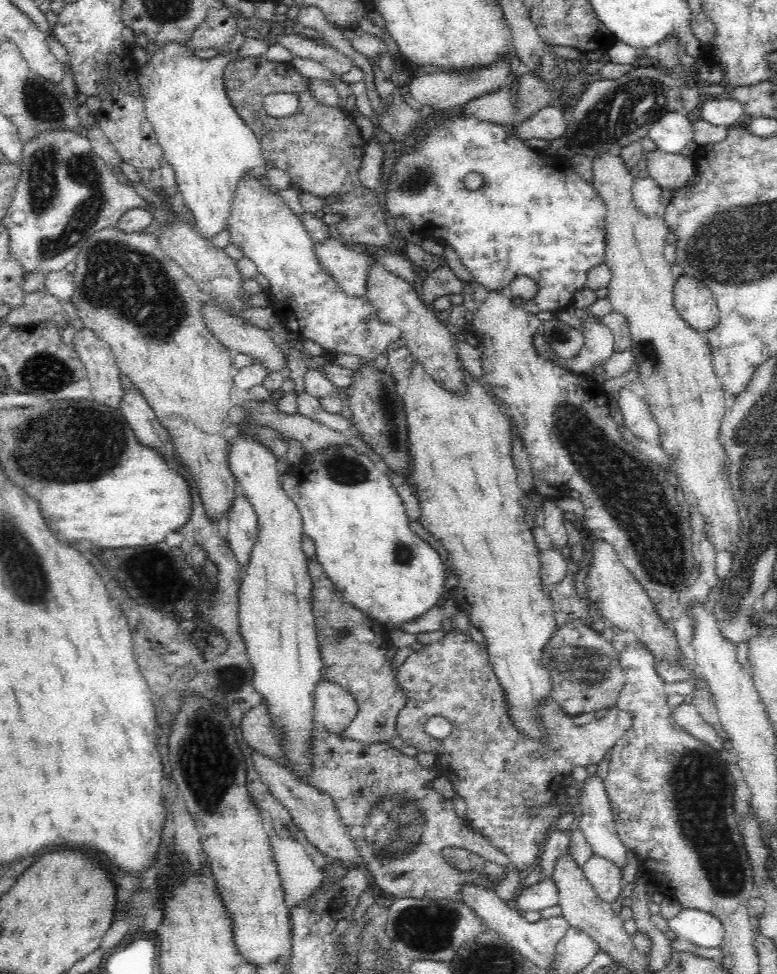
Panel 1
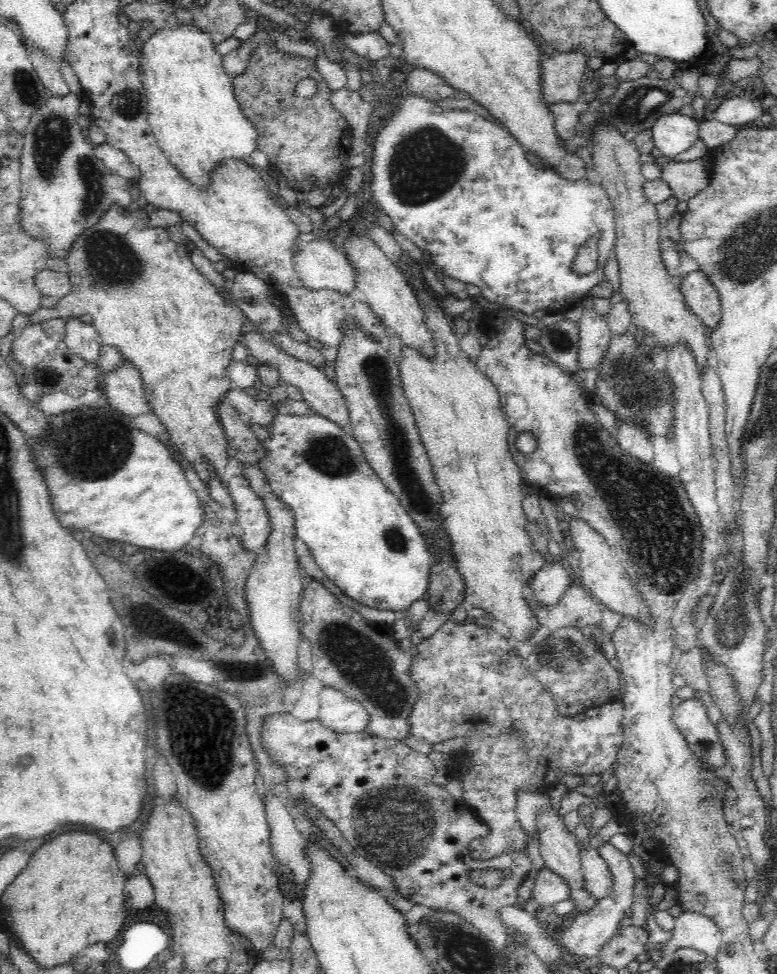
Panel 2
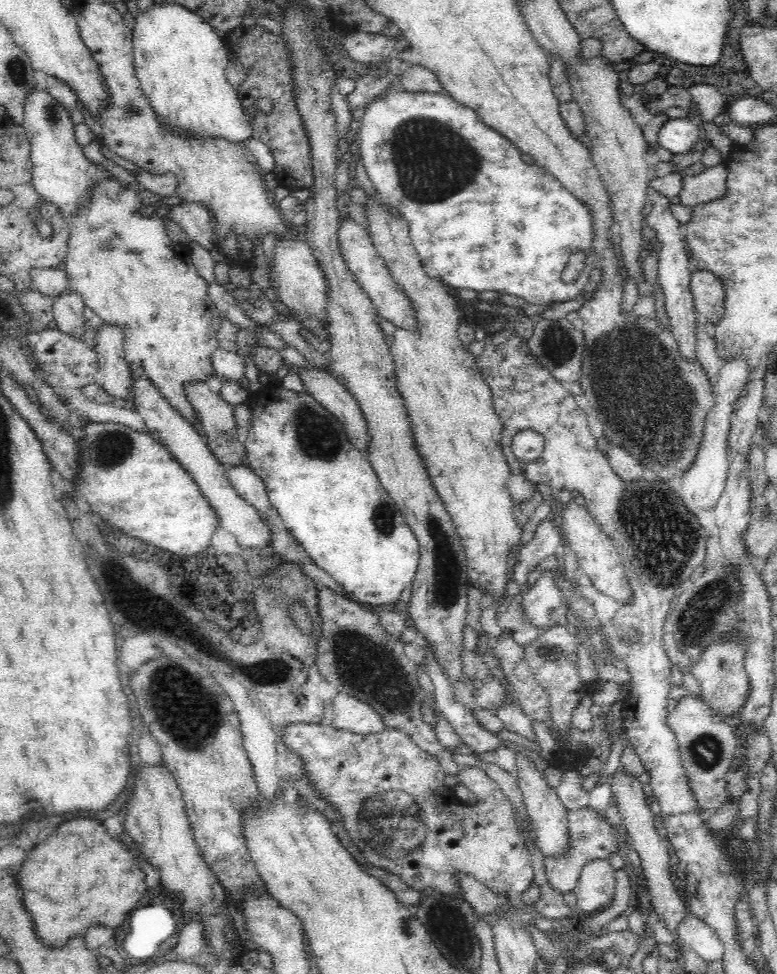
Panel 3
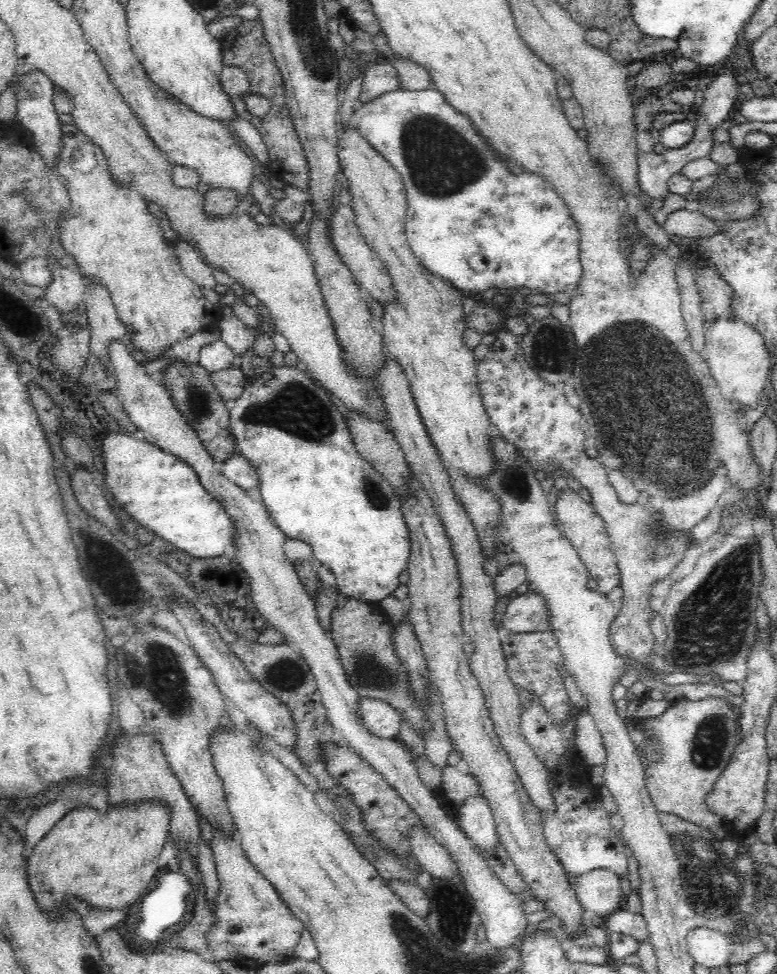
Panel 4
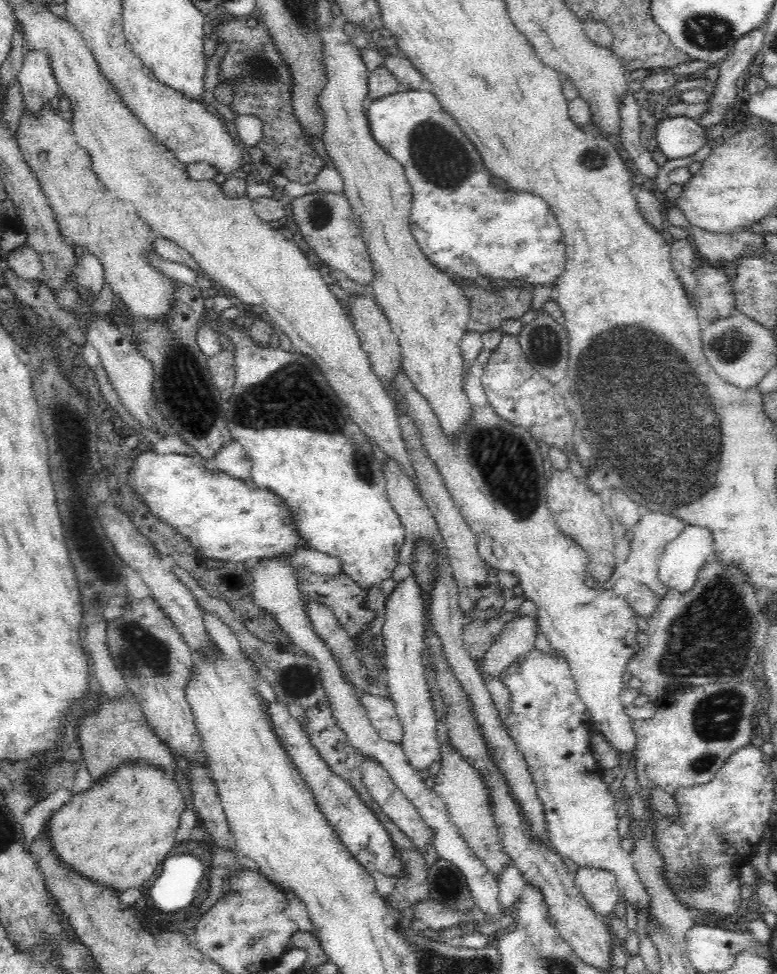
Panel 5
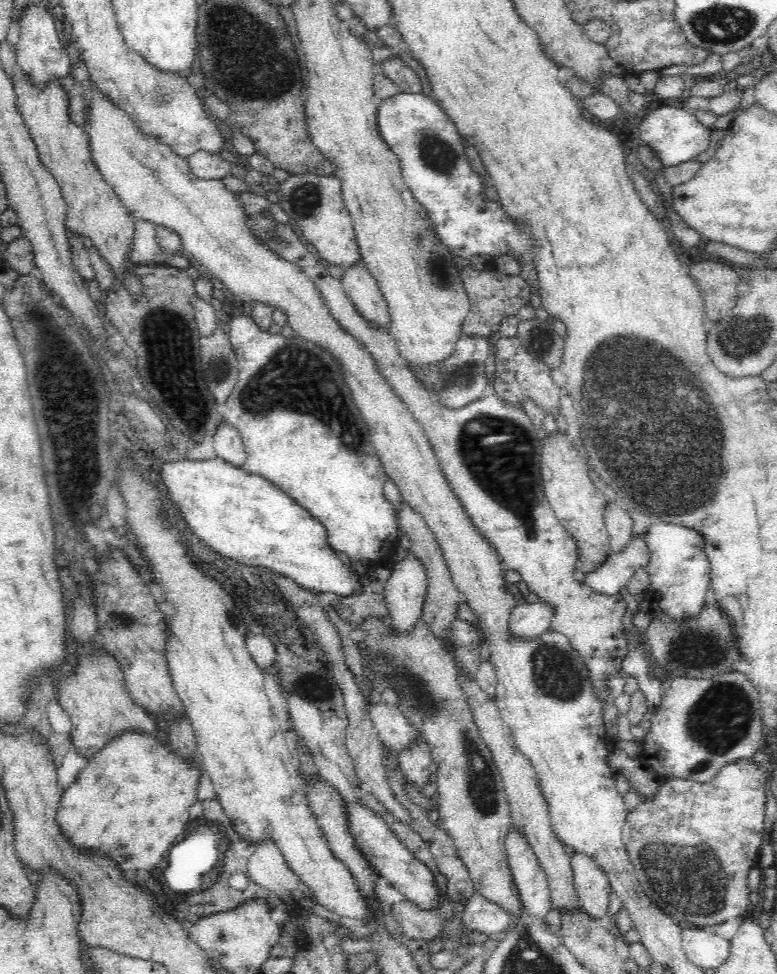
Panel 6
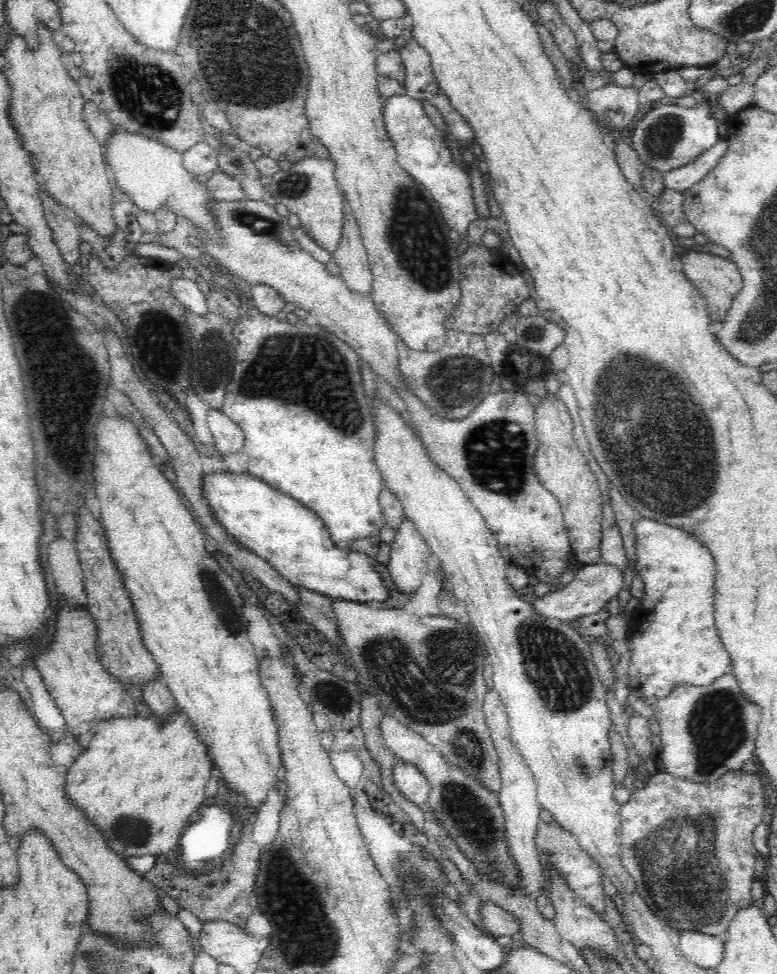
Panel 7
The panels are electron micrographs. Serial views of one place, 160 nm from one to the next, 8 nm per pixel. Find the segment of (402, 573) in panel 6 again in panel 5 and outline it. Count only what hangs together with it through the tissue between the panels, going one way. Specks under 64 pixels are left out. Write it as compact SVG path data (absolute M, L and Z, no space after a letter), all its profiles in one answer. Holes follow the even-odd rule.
M410 575L399 582L386 601L385 623L382 627L384 655L384 682L392 695L403 726L402 748L416 770L434 769L440 758L442 741L438 739L440 717L435 714L432 689L427 682L428 665L424 663L424 599L418 583Z

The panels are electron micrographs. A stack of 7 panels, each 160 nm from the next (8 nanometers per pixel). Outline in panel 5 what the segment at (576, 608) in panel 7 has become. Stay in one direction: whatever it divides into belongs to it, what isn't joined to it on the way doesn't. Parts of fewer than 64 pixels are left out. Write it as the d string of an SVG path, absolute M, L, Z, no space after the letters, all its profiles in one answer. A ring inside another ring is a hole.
M648 512L640 515L640 519L630 532L630 556L623 564L616 563L611 579L600 587L608 591L611 586L622 576L628 576L642 585L646 585L649 589L659 596L663 597L666 594L667 587L659 582L659 566L658 556L666 550L666 545L670 544L671 540L676 540L677 536L684 531L685 526L688 525L685 520L677 518L677 516L662 516L662 512ZM522 615L509 622L498 638L487 648L483 658L483 672L499 676L520 654L534 648L536 622L530 616Z

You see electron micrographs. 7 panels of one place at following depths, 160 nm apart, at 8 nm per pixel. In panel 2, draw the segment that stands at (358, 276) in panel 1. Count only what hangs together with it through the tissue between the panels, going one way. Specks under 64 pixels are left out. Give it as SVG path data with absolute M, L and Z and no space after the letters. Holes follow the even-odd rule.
M315 238L308 243L308 250L304 246L294 255L293 261L299 280L309 290L327 288L349 294L357 288L345 251L330 239Z

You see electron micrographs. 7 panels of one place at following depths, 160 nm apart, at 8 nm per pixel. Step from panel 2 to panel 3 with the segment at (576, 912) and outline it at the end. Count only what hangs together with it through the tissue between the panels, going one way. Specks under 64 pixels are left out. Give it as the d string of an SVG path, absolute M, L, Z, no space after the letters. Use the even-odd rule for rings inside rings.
M515 756L518 772L517 781L523 794L526 813L531 821L531 829L535 834L535 843L539 851L545 856L564 856L569 851L569 828L567 828L567 810L562 801L550 787L542 774L524 756Z

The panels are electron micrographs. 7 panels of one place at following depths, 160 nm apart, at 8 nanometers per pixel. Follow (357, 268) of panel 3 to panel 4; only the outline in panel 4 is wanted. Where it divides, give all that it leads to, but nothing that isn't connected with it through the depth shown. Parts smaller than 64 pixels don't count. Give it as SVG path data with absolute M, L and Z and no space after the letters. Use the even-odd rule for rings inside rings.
M351 206L336 208L332 218L329 218L329 235L335 251L342 262L347 266L356 283L368 298L376 300L382 306L394 303L395 288L391 282L390 275L383 266L382 259L368 246L361 230L355 221L355 212Z

